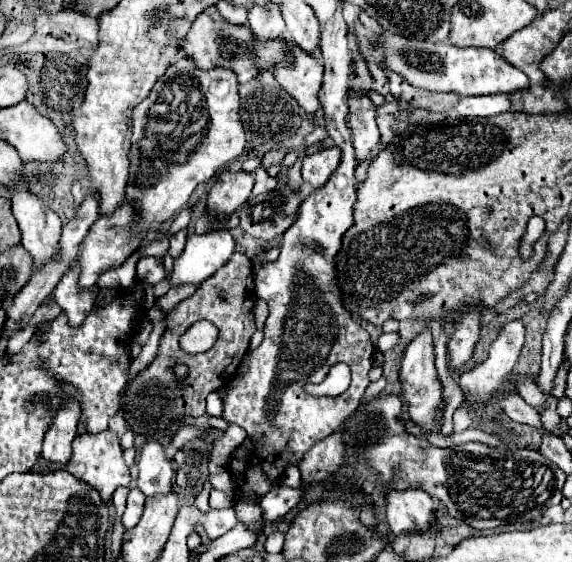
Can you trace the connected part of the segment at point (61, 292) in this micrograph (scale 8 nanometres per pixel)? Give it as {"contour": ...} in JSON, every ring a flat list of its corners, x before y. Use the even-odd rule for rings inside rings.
{"contour":[[74,264,70,272,66,272,58,286,54,288,54,300,62,308,62,312,68,316,70,328,82,326,86,316,92,312,94,300,98,296,98,286,90,290,80,290,78,288,78,266]]}

